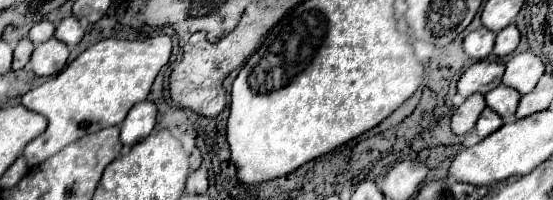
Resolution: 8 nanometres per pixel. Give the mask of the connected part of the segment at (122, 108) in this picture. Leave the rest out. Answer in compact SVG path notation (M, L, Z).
M166 35L146 41L124 41L114 37L104 39L90 45L56 77L28 91L22 97L22 105L42 113L48 119L48 127L24 147L22 155L26 161L32 167L40 165L76 139L96 133L104 127L120 125L132 105L146 99L158 71L168 63L170 53L172 41Z

